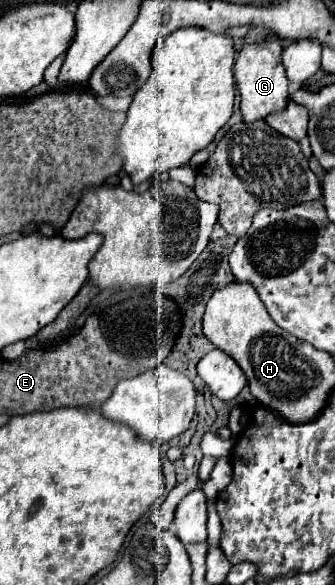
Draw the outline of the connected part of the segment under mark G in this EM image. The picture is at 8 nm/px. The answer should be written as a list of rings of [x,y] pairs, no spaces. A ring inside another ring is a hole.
[[[271,41],[271,43],[255,43],[255,45],[245,45],[239,51],[239,57],[235,61],[235,81],[239,87],[241,95],[241,113],[245,123],[261,121],[271,113],[279,113],[287,109],[289,93],[287,93],[287,77],[281,61],[281,43]]]

